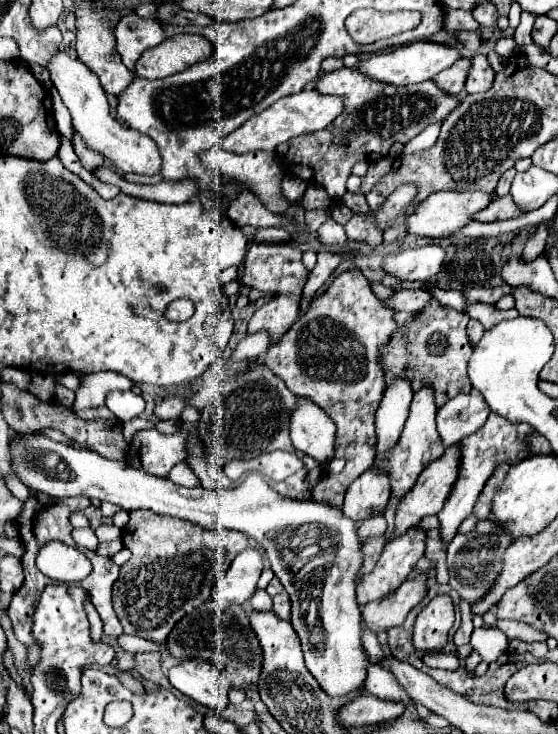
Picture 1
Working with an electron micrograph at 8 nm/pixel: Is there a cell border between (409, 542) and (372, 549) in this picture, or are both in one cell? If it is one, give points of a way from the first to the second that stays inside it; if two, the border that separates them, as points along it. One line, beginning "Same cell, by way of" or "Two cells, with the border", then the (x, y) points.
Two cells, with the border (358, 579), (362, 579), (364, 575), (368, 575), (368, 573), (374, 570), (389, 538)

